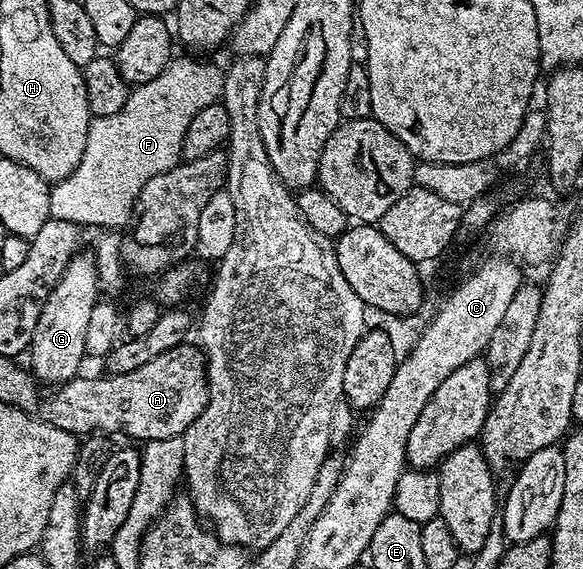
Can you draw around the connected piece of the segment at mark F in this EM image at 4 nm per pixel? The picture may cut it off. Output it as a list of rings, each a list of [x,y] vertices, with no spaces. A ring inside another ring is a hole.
[[[173,60],[167,65],[165,72],[161,72],[161,76],[134,87],[121,112],[113,112],[113,116],[104,118],[92,117],[81,164],[77,164],[77,168],[69,177],[62,178],[60,182],[51,186],[51,217],[69,220],[84,228],[119,228],[115,226],[123,226],[126,222],[128,225],[132,221],[135,199],[138,198],[141,188],[145,188],[147,181],[155,174],[165,172],[180,161],[189,120],[193,120],[193,116],[197,116],[201,108],[222,99],[223,75],[222,69],[206,66],[203,62]]]

